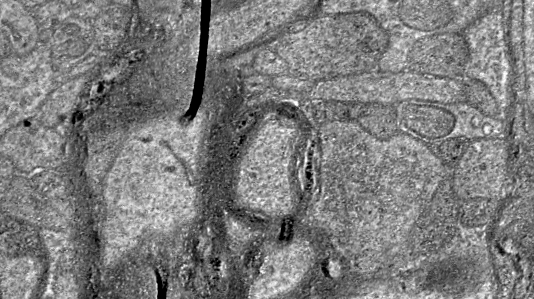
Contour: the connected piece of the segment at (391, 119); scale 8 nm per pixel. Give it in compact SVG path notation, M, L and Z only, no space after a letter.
M370 104L362 108L359 124L380 140L386 140L398 131L397 115L394 106Z

